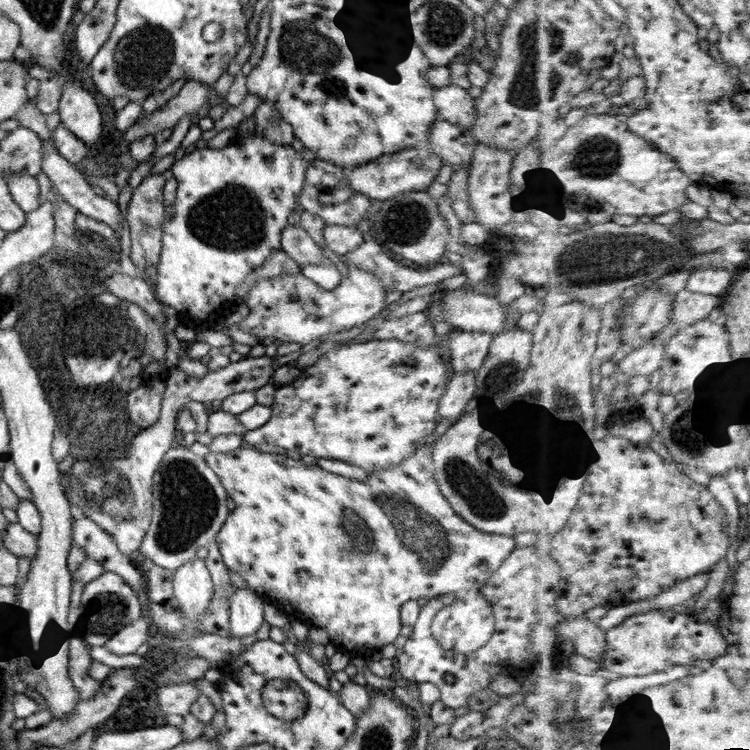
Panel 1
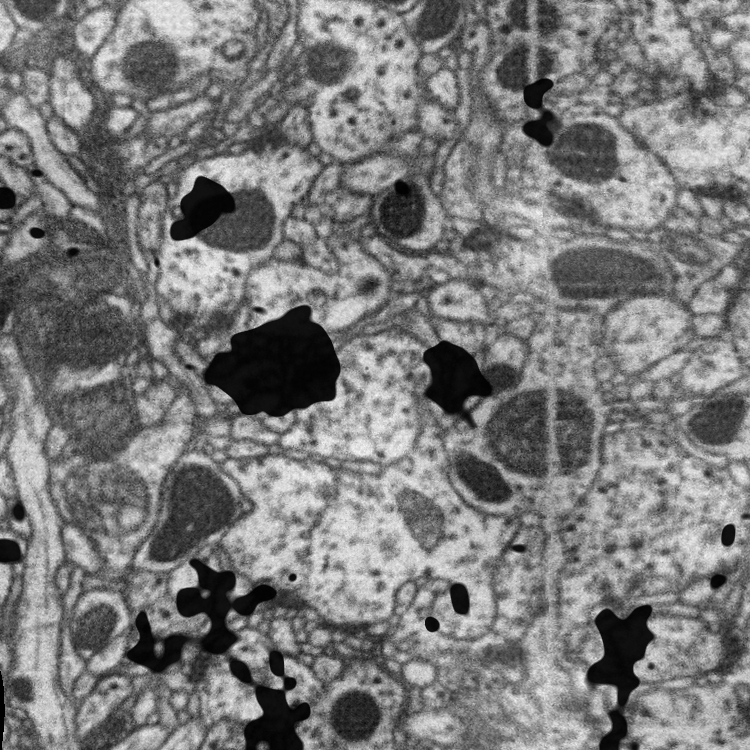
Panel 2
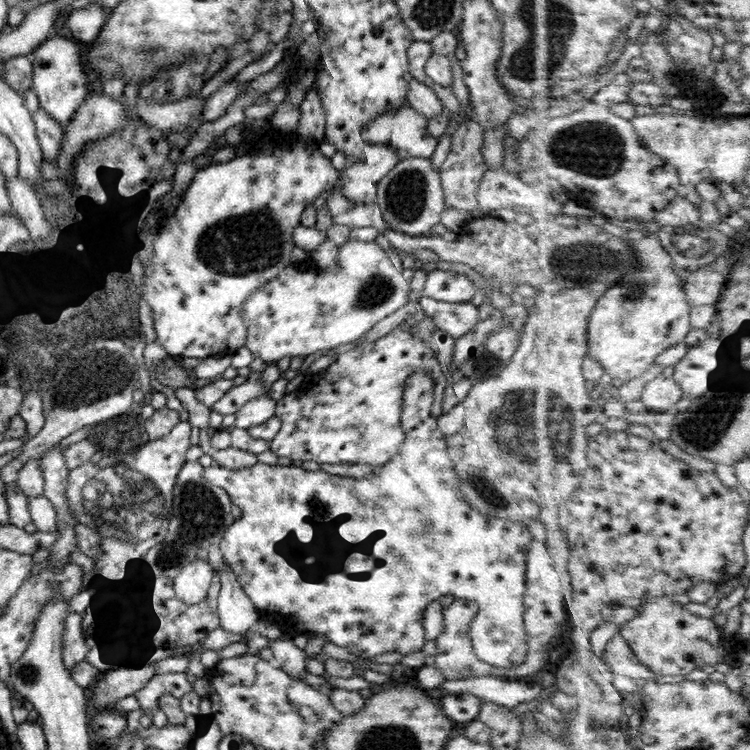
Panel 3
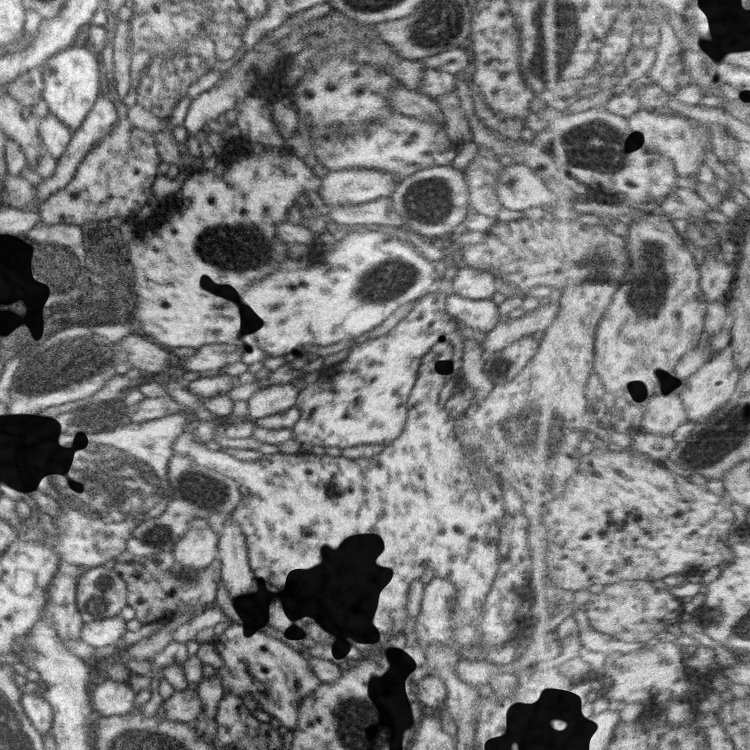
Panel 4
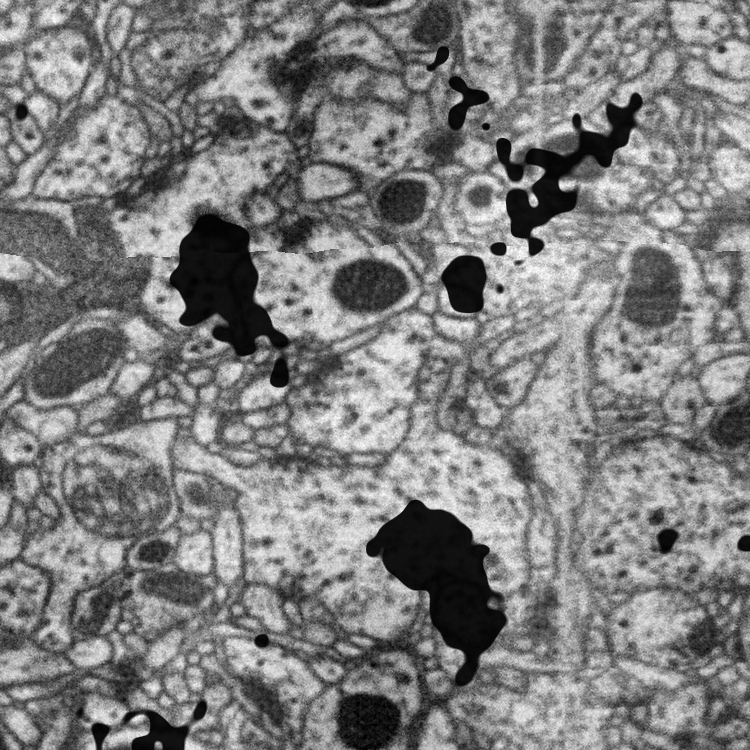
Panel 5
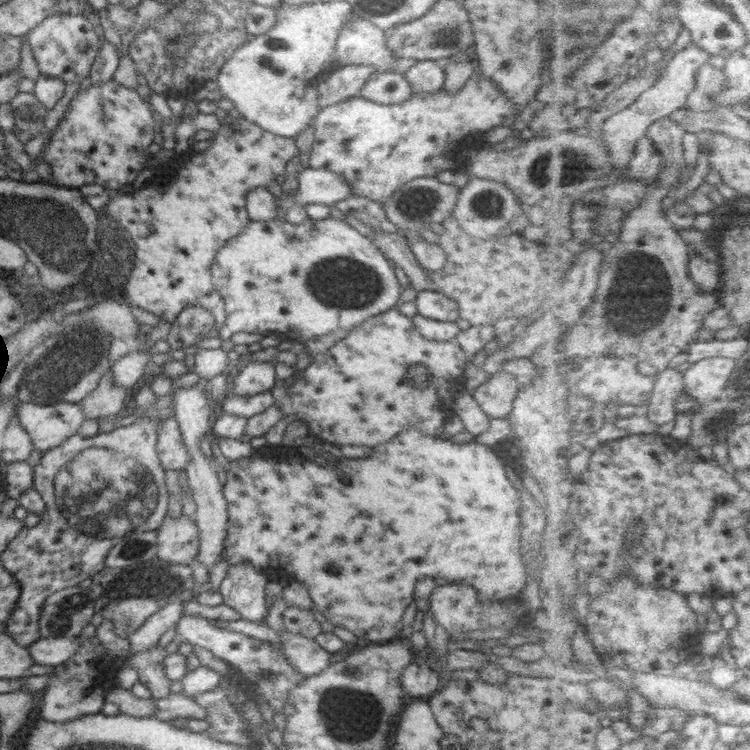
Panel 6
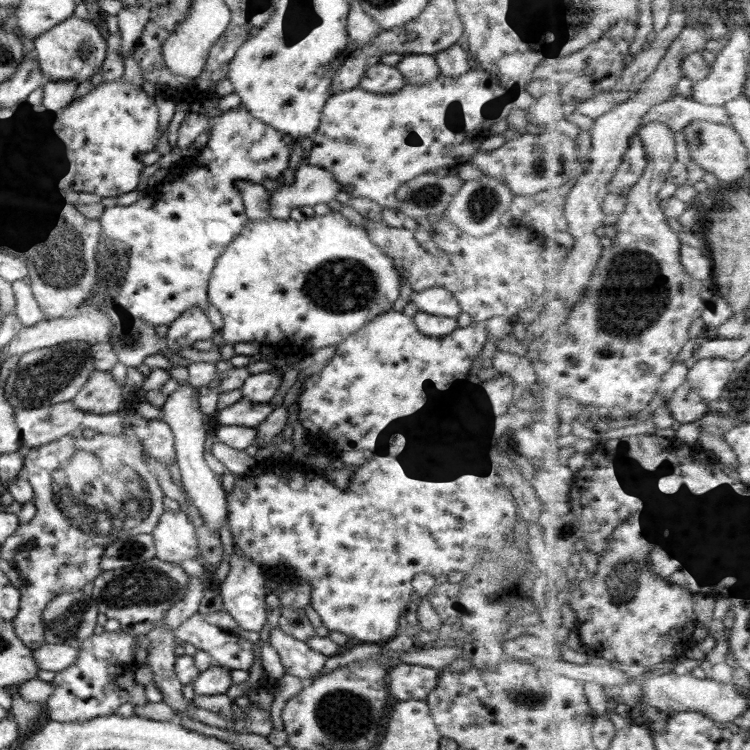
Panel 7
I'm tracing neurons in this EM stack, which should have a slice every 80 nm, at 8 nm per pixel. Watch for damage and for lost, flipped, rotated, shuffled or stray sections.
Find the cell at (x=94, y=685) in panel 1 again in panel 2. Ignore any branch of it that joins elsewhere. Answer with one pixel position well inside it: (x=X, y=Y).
(x=70, y=666)

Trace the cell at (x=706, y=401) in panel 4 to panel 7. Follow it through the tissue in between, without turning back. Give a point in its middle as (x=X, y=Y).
(x=709, y=378)

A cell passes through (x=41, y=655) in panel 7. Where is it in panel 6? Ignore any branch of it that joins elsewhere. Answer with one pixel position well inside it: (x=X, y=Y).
(x=51, y=652)

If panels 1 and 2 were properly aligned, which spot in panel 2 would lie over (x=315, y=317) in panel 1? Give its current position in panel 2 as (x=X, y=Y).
(x=322, y=309)

